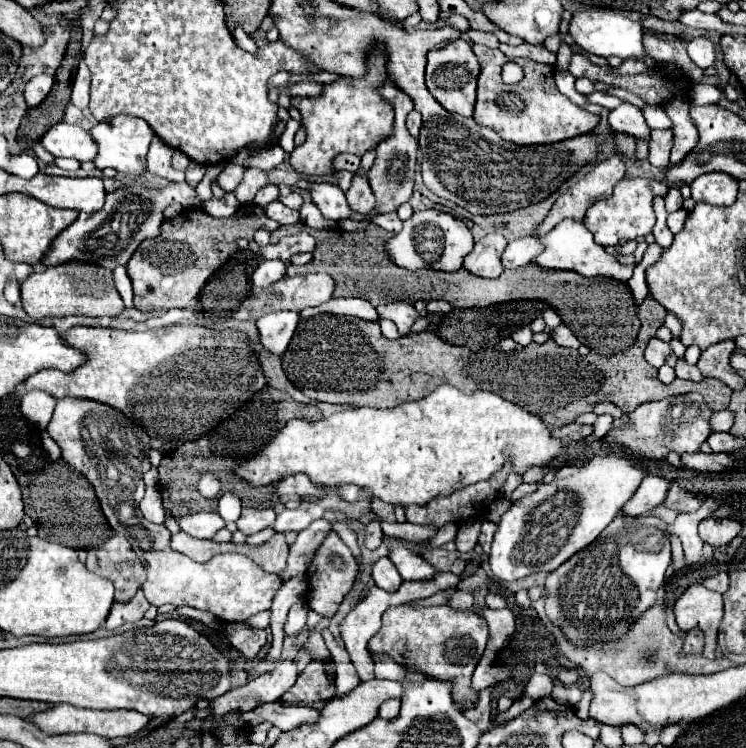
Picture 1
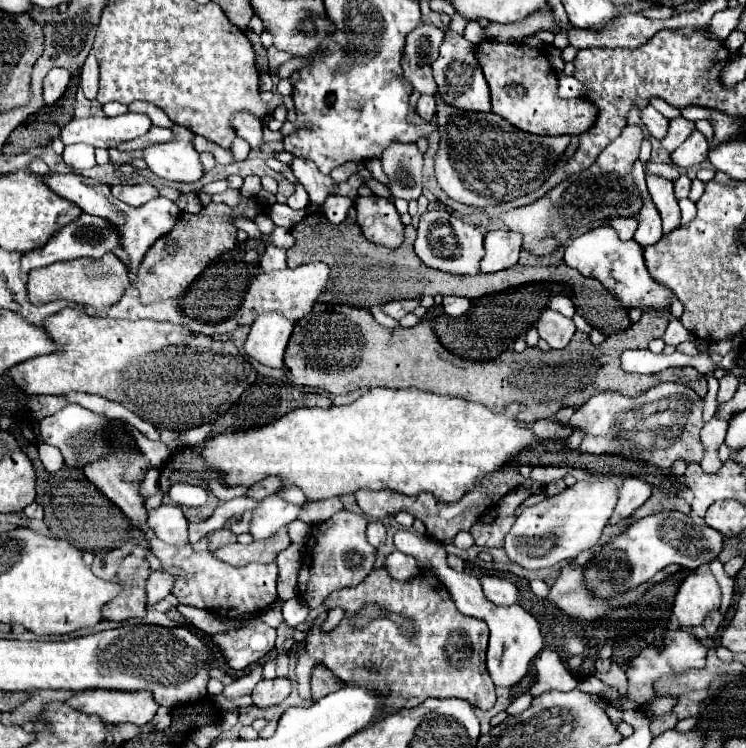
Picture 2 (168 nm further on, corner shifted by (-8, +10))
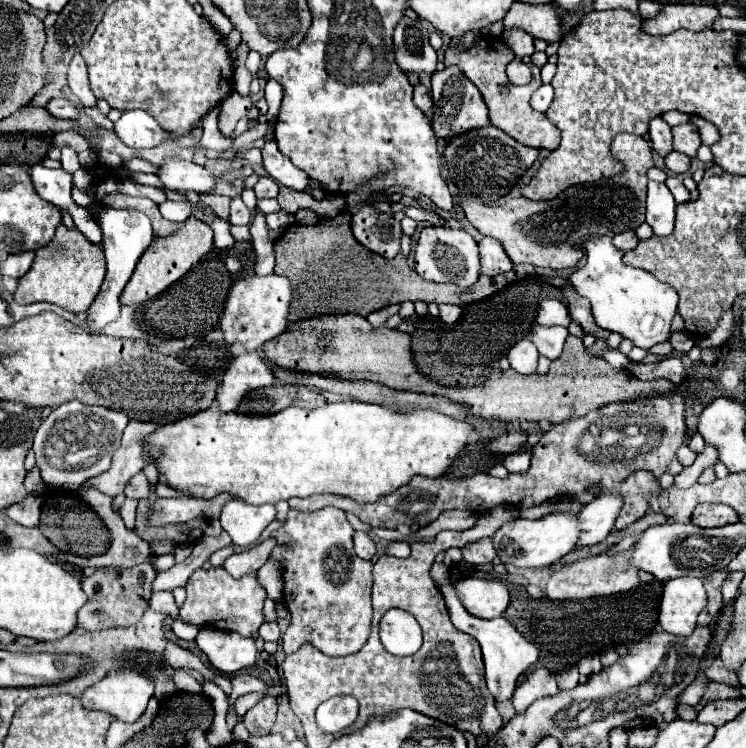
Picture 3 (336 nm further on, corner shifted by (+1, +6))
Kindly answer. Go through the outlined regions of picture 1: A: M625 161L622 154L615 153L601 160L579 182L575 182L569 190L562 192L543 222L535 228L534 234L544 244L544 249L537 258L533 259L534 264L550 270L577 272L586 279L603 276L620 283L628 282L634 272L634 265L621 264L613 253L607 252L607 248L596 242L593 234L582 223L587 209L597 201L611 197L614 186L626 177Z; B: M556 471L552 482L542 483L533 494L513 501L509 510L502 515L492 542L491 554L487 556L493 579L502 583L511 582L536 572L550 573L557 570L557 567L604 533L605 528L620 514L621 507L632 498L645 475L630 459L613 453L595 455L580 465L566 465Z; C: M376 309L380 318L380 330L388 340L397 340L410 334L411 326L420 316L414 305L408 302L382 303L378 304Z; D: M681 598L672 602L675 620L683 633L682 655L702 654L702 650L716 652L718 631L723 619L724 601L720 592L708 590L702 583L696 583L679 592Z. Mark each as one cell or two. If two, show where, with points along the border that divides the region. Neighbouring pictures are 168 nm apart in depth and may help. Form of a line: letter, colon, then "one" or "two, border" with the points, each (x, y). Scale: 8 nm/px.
A: two, border (581, 222), (575, 218), (565, 218), (539, 237)
B: one
C: two, border (380, 319), (388, 319), (401, 336)
D: two, border (683, 634), (690, 628), (699, 628), (703, 632), (704, 649)

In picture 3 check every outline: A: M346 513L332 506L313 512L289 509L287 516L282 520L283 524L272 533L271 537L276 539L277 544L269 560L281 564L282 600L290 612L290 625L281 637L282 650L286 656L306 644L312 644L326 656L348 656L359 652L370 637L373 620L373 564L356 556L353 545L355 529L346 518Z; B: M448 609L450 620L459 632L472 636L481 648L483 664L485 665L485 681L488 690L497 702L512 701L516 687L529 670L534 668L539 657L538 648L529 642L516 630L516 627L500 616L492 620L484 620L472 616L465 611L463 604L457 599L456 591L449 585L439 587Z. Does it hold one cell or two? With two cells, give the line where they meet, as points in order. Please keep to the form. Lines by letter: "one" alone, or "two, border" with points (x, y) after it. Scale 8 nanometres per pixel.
A: one
B: one

